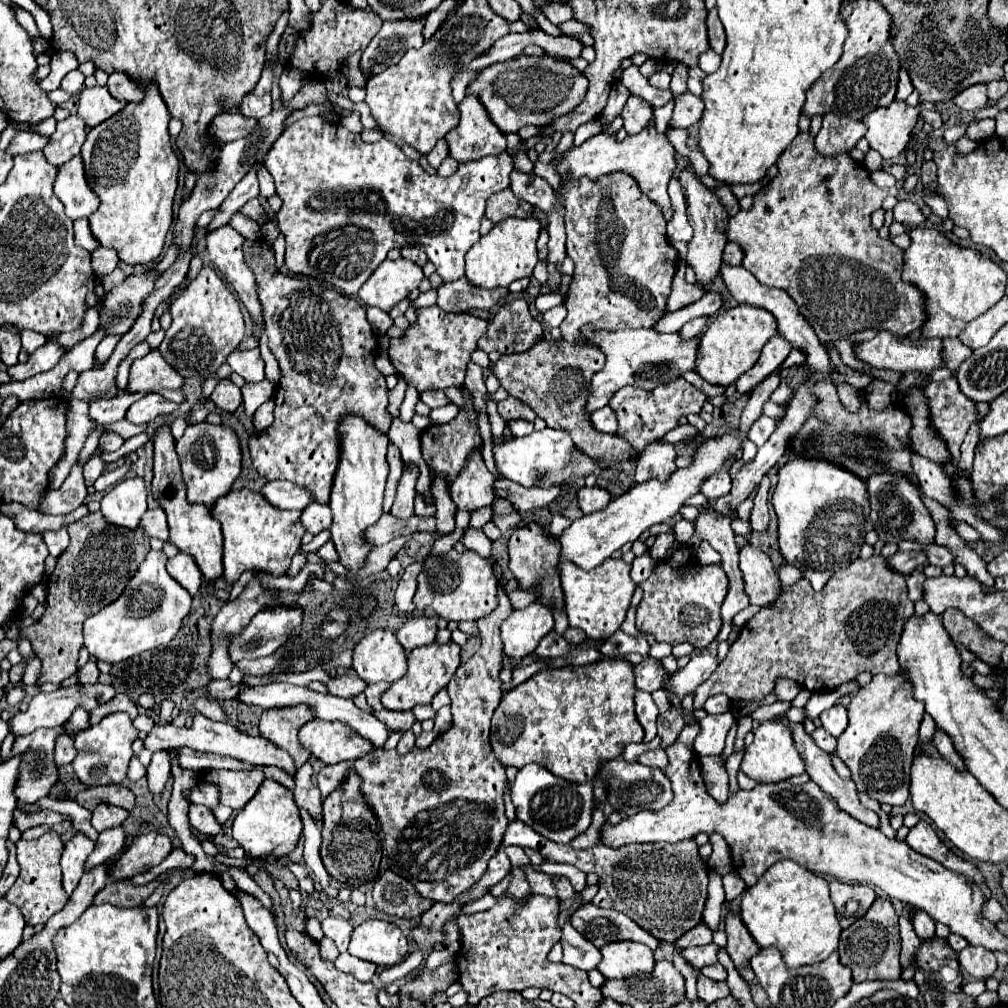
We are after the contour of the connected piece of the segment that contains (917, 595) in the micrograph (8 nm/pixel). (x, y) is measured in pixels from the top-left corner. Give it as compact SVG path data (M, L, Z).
M915 570L913 574L909 574L909 576L907 576L909 598L911 598L913 602L923 600L923 582L925 582L925 580L927 580L927 578L925 578L925 574L923 574L923 572L919 572L919 570Z

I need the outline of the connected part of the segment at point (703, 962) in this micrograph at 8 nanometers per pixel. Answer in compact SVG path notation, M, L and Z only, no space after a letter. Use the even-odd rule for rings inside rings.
M707 944L707 946L697 946L697 948L685 948L683 956L689 964L703 968L703 966L711 966L717 962L717 954L719 954L719 946L717 944Z

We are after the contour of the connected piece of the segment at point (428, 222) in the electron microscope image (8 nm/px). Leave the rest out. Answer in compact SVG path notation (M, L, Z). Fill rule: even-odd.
M315 116L315 118L301 118L299 122L295 122L289 130L285 130L285 132L277 138L277 142L273 144L271 152L269 152L267 158L265 158L265 168L267 168L267 170L271 172L271 176L275 178L277 194L279 194L281 200L283 200L283 206L281 206L281 210L279 210L279 214L277 214L277 220L279 220L279 230L283 232L283 236L285 236L285 240L287 240L287 254L285 254L285 264L287 264L287 268L289 268L291 272L295 272L295 274L307 274L307 276L325 280L325 282L329 282L329 284L341 288L341 290L347 292L347 294L357 294L359 288L361 288L361 284L371 276L371 272L375 272L375 268L387 258L387 252L389 252L391 248L395 248L395 246L399 246L399 248L405 248L405 246L423 248L423 250L427 252L429 260L435 264L437 274L443 278L443 282L451 282L451 280L463 278L463 274L465 274L465 254L469 252L469 248L471 248L471 246L479 240L479 236L481 236L481 234L479 234L479 222L481 222L481 218L483 218L483 214L485 214L487 198L489 198L491 194L495 194L495 192L501 192L501 190L509 188L509 174L513 172L513 158L511 158L507 152L503 152L503 154L499 154L499 156L485 156L485 158L479 158L479 160L461 162L459 168L457 168L457 172L451 174L449 178L441 178L441 176L437 176L437 174L431 176L431 174L427 174L427 172L419 166L419 162L407 160L407 156L403 154L403 150L401 150L397 144L393 144L391 140L381 138L381 140L375 142L375 144L367 144L367 142L363 142L363 140L359 138L359 134L351 134L351 132L343 130L341 126L337 126L337 124L321 122L321 118ZM407 174L411 174L411 184L405 182ZM385 200L395 200L395 202L389 202L389 208L393 208L395 212L385 212L385 208L387 208Z

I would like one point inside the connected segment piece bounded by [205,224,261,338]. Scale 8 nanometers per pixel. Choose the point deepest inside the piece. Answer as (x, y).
(224, 245)

